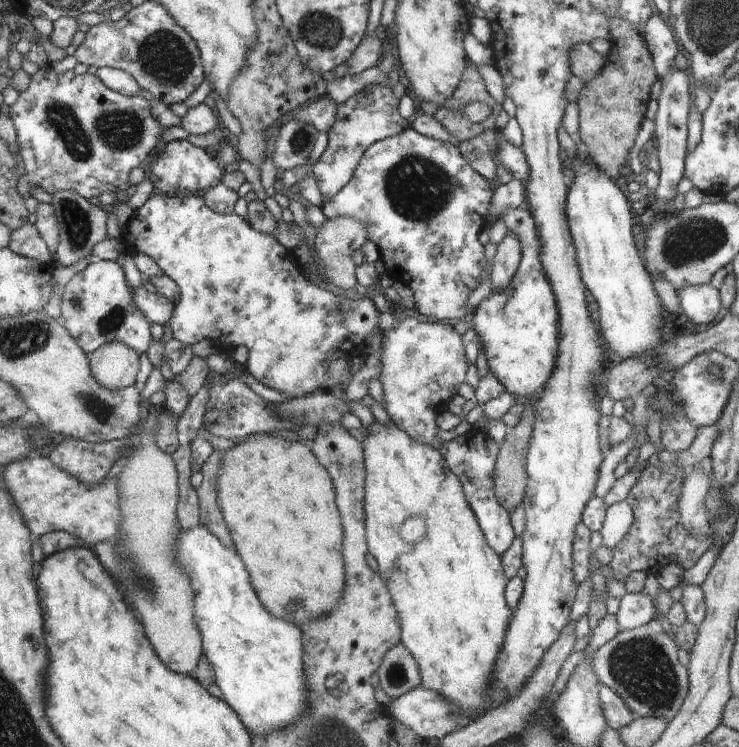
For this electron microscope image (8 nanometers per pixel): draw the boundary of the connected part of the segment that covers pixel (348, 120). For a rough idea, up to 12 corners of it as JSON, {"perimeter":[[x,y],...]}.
{"perimeter":[[391,88],[337,104],[311,168],[322,205],[350,183],[369,147],[411,127]]}

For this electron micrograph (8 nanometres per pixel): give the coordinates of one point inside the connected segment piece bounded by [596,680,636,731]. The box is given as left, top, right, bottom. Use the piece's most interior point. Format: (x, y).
(618, 715)

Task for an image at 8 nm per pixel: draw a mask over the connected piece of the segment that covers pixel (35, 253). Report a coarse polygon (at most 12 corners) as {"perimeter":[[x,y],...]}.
{"perimeter":[[35,226],[11,232],[12,253],[54,261]]}

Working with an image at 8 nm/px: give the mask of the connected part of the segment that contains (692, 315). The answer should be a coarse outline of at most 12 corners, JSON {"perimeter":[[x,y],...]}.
{"perimeter":[[710,283],[676,290],[692,325],[717,320],[719,290]]}

